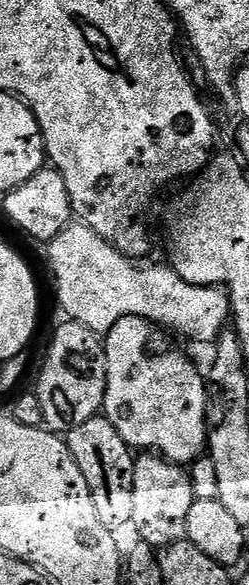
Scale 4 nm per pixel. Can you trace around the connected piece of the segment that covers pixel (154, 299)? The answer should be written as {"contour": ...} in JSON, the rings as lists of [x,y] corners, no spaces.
{"contour":[[[75,221],[48,244],[49,261],[57,283],[57,299],[65,317],[86,326],[93,333],[104,335],[119,319],[129,317],[147,318],[150,323],[162,321],[169,329],[190,337],[193,341],[205,345],[216,342],[226,332],[231,321],[229,295],[224,288],[216,285],[192,285],[187,283],[168,264],[139,267],[132,258],[125,257],[113,245],[96,235],[85,224]]]}

